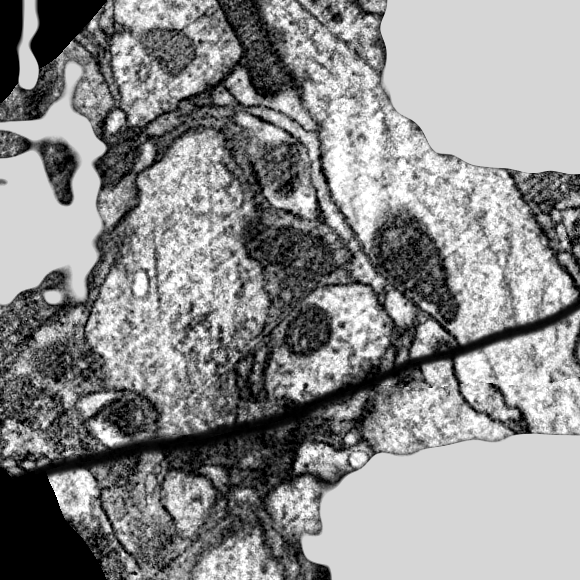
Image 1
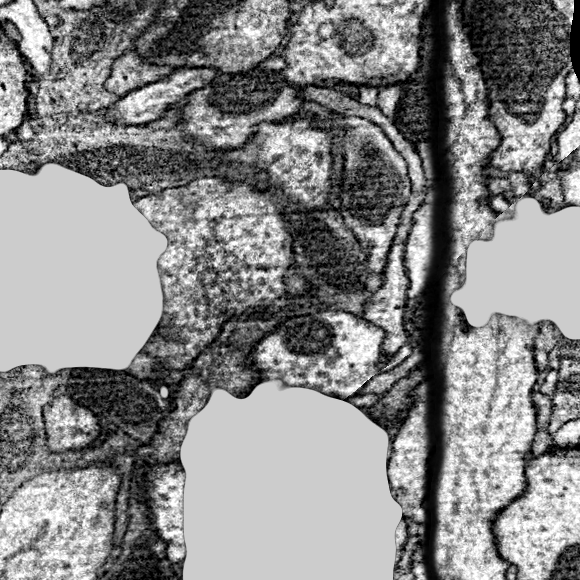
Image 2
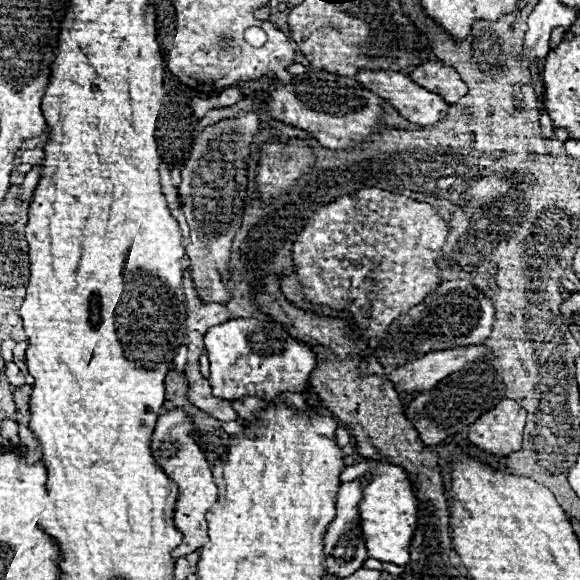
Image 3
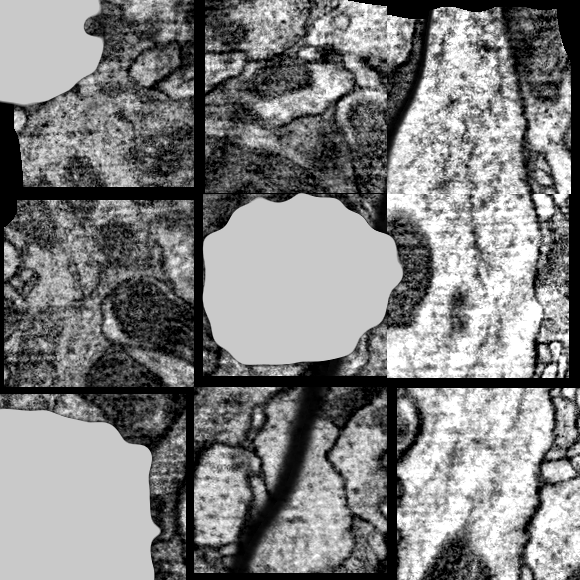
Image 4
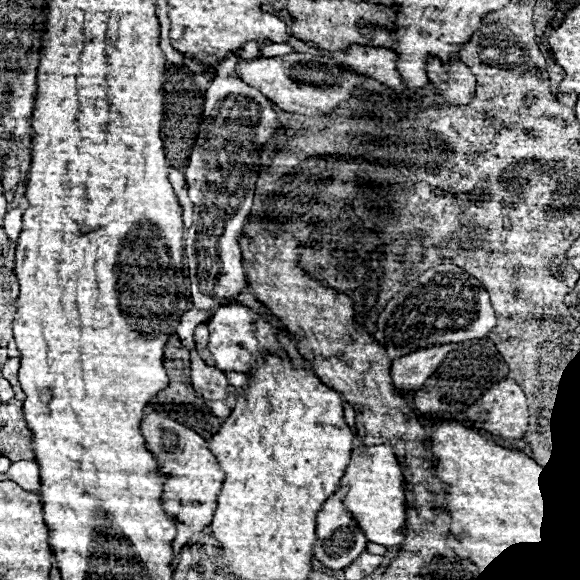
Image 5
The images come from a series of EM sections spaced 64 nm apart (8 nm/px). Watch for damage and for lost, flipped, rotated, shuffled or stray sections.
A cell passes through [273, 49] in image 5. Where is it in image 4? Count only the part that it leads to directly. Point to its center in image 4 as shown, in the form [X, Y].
[310, 54]

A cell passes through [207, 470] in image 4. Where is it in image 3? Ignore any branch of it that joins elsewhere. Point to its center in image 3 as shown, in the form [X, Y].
[388, 510]

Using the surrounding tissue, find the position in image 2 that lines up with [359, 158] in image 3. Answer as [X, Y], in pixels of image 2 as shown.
[221, 152]

